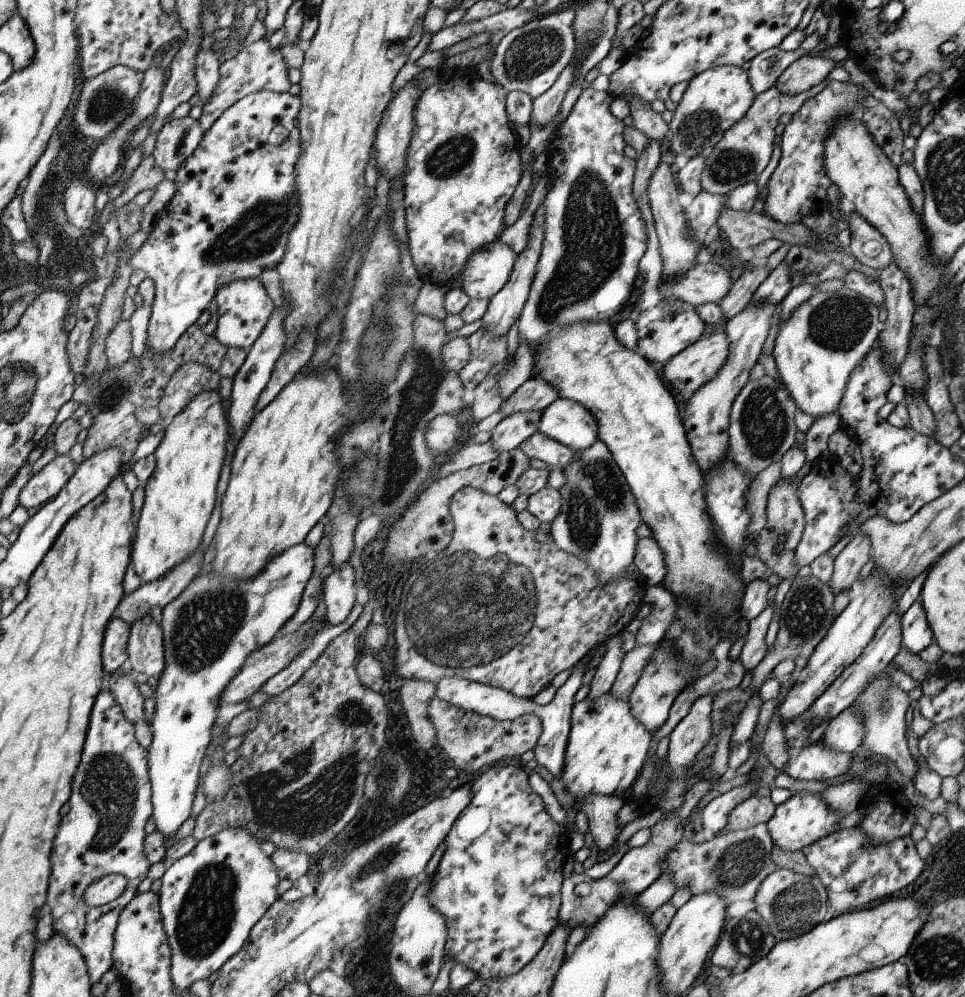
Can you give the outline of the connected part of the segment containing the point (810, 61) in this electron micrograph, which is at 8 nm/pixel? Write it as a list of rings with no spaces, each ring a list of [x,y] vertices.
[[[804,55],[795,60],[778,77],[775,86],[783,95],[797,95],[820,84],[834,69],[834,61]]]

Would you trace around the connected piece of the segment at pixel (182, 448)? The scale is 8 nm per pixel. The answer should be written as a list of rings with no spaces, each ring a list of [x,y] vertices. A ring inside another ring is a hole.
[[[218,391],[196,395],[166,426],[154,451],[156,466],[144,484],[145,497],[136,527],[132,566],[142,583],[158,581],[198,549],[214,506],[216,484],[226,456],[226,412]]]

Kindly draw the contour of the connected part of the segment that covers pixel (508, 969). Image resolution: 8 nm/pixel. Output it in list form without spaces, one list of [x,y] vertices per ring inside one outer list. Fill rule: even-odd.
[[[496,764],[492,766],[491,770],[482,773],[478,779],[471,783],[471,789],[473,790],[472,802],[460,813],[445,838],[446,849],[442,854],[436,872],[433,874],[430,890],[427,894],[429,903],[445,918],[448,935],[445,955],[455,960],[456,964],[460,962],[462,966],[474,970],[477,979],[508,978],[520,972],[540,952],[540,949],[545,945],[546,939],[559,924],[561,884],[563,883],[562,868],[564,868],[564,863],[569,855],[572,854],[570,833],[567,833],[564,827],[561,827],[550,817],[550,814],[546,811],[544,801],[530,787],[530,783],[528,783],[529,776],[530,772],[528,770],[521,770],[512,765],[501,767]]]

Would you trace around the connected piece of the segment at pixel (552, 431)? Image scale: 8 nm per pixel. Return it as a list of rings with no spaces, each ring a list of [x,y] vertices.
[[[562,397],[541,412],[539,431],[576,451],[588,448],[599,438],[596,419],[589,410]]]

